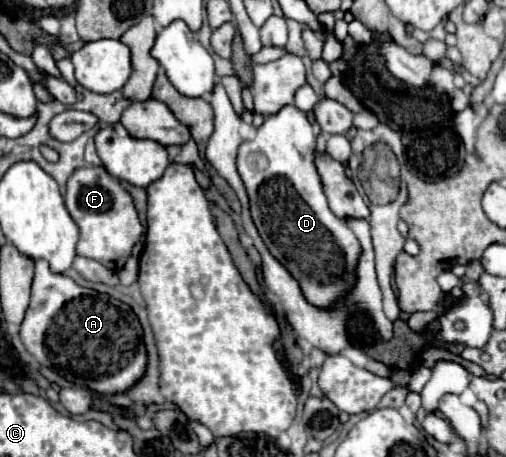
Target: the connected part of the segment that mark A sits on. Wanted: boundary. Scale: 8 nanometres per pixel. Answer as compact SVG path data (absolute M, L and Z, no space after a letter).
M35 261L35 277L31 285L31 305L21 325L21 341L27 351L43 365L57 371L67 381L75 385L95 389L105 395L123 393L133 387L135 381L143 377L147 357L145 357L145 343L141 339L141 325L129 305L105 295L97 293L87 287L79 287L73 279L65 275L51 273L47 261Z

